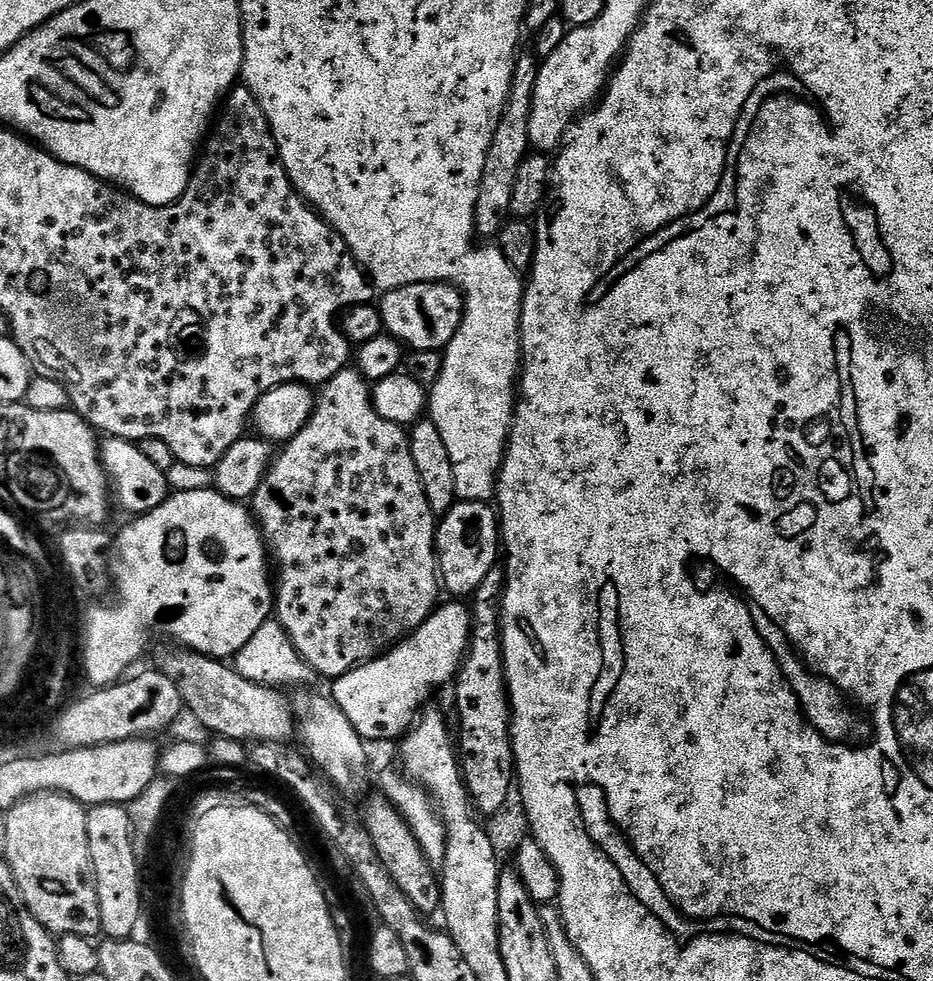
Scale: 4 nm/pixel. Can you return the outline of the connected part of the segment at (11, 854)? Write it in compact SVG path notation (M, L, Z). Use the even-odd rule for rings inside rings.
M39 792L33 796L27 796L22 802L18 802L13 808L7 809L3 817L6 822L6 850L2 853L10 871L14 874L14 882L34 918L42 927L47 928L49 932L57 937L62 936L87 936L96 938L101 935L100 930L100 911L98 910L98 890L96 889L96 879L92 873L92 863L90 862L90 842L86 834L86 822L88 821L88 808L77 802L74 798L62 795L61 792Z

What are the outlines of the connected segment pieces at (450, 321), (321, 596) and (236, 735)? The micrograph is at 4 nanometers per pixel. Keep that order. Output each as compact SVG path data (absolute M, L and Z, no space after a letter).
M418 282L401 288L390 288L379 297L378 307L384 332L399 340L405 349L439 352L453 343L462 322L464 298L455 284L447 282Z
M355 367L344 368L327 384L319 389L316 408L312 417L306 422L294 439L279 449L278 455L269 463L264 481L250 501L250 511L264 534L264 543L270 553L274 565L274 619L282 626L282 630L294 642L294 646L317 677L335 678L346 674L365 660L375 660L397 640L403 640L408 633L414 631L434 609L442 596L440 573L436 567L436 525L437 516L430 510L430 502L426 502L426 490L422 490L422 478L418 478L418 470L414 467L414 458L410 455L410 442L405 425L386 422L378 410L374 410L372 389L369 381Z
M175 642L161 643L161 648L156 652L155 671L161 672L170 682L178 686L178 694L184 700L184 708L192 711L192 716L204 728L209 728L216 736L225 736L245 742L278 743L288 742L294 736L294 711L292 700L284 697L281 689L268 688L264 684L255 684L246 678L242 678L235 667L228 668L223 659L204 656L201 652L195 652L192 648L183 647Z

